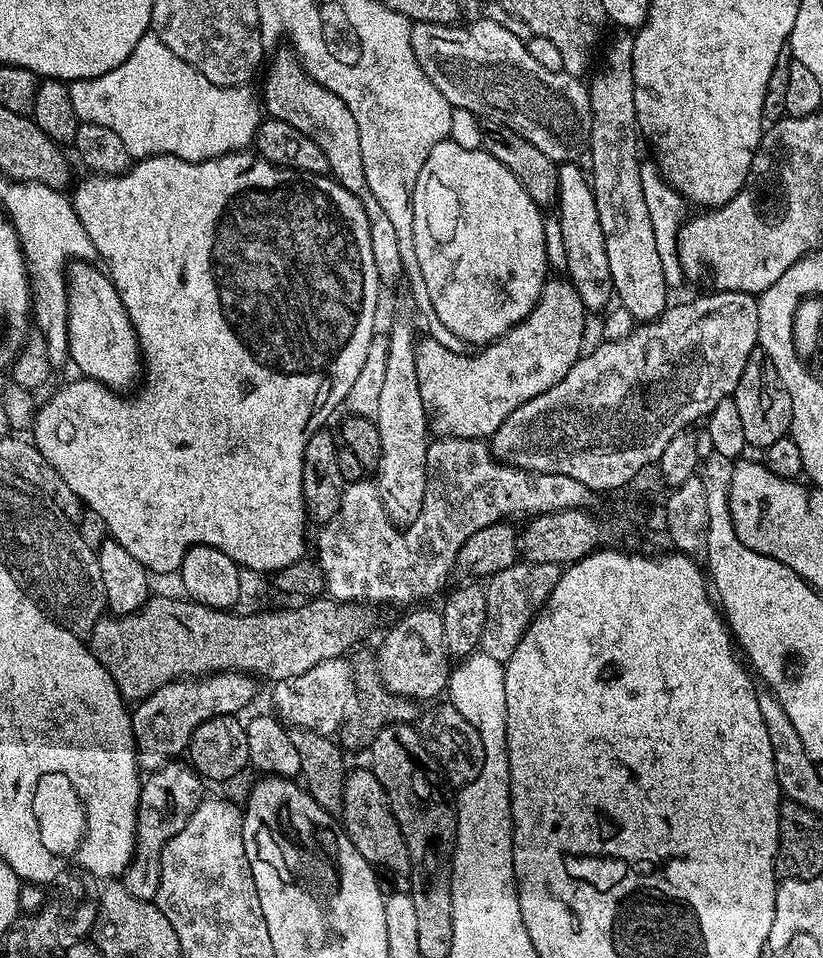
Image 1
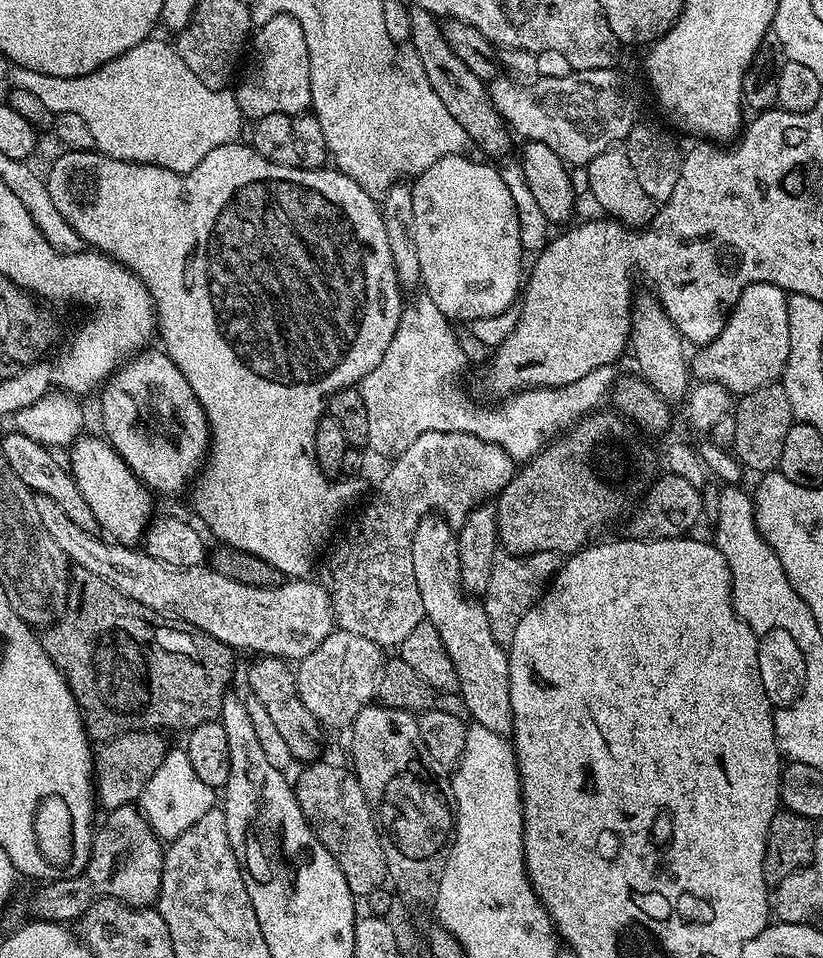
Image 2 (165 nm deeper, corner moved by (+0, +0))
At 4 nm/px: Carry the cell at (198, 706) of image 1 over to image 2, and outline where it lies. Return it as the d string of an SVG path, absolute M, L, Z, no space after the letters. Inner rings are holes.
M159 731L127 732L107 741L98 752L98 783L94 792L98 804L104 810L135 805L144 792L146 782L154 778L158 766L162 766L164 756L170 751L170 744L163 740Z

